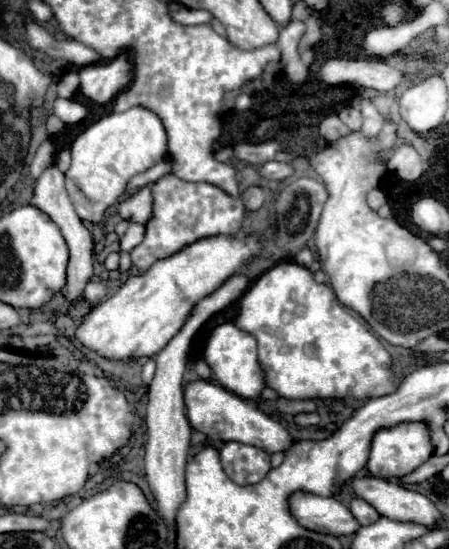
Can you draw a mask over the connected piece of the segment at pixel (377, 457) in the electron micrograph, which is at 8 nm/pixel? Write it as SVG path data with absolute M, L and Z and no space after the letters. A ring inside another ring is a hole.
M401 423L397 427L379 429L373 437L371 455L367 469L375 477L391 479L391 477L403 477L413 473L419 465L423 465L433 455L433 445L429 441L429 429L425 423Z

